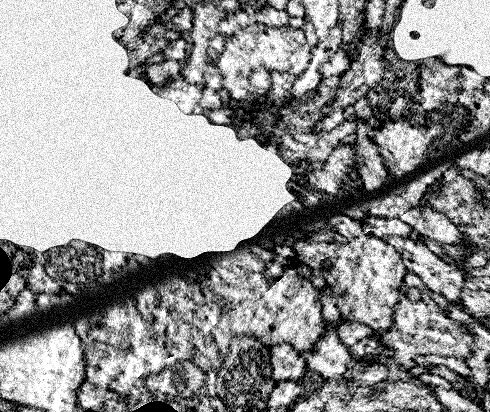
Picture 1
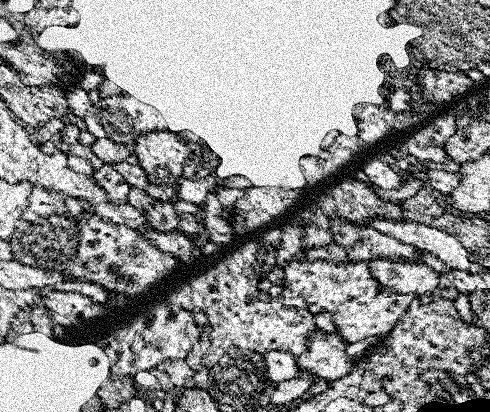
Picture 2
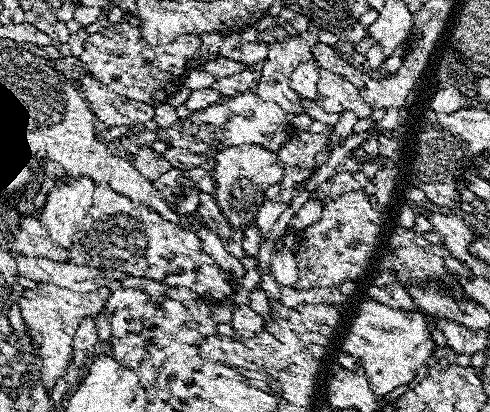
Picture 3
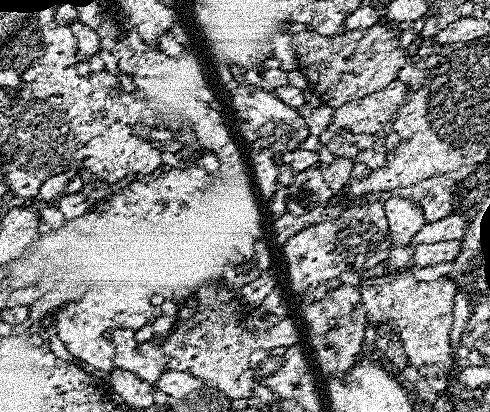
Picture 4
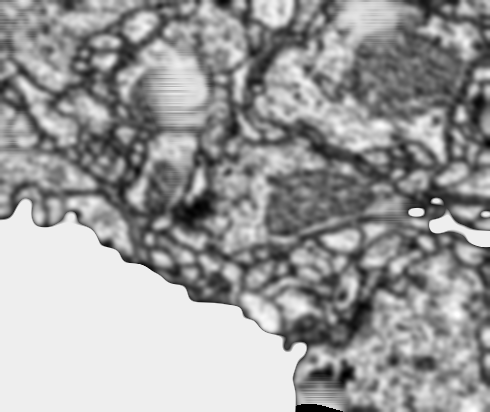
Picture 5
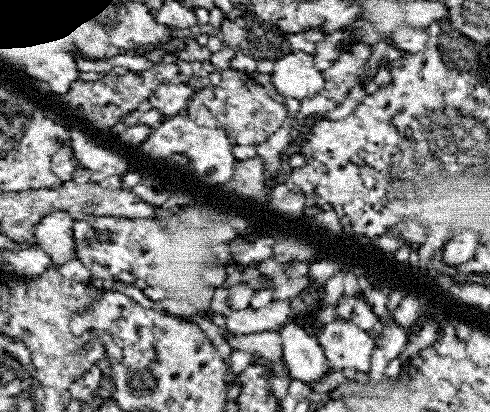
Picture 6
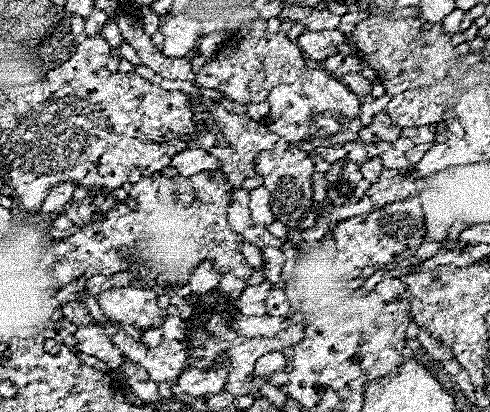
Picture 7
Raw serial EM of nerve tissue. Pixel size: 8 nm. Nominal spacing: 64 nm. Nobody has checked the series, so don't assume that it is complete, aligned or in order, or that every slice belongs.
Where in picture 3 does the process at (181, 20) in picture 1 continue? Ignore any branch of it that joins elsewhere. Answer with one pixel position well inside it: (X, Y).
(234, 47)

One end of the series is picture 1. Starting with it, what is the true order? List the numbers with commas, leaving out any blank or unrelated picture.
1, 2, 3, 4, 7, 6, 5

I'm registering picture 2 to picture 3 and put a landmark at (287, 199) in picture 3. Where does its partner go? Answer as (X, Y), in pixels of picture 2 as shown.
(203, 182)

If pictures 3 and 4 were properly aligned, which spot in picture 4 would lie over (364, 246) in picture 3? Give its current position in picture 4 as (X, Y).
(163, 214)

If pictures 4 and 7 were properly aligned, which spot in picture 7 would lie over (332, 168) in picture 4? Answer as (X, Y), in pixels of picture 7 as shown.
(366, 156)

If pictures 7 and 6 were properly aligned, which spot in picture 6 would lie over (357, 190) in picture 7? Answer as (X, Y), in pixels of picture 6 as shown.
(146, 188)

